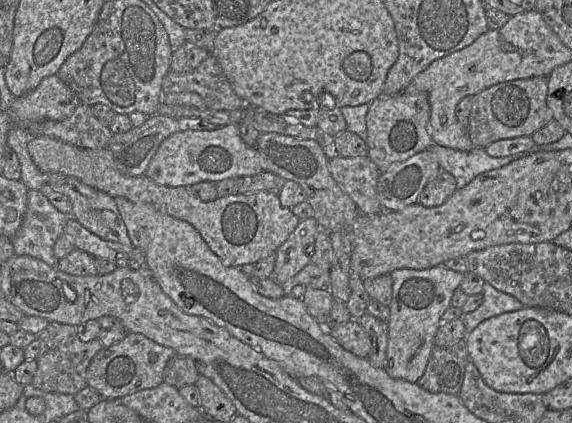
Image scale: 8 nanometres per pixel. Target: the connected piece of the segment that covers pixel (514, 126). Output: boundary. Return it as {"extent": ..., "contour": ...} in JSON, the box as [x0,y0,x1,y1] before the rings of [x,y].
{"extent":[467,76,553,148],"contour":[[[545,76],[515,79],[488,87],[472,97],[467,133],[475,147],[485,148],[499,139],[531,136],[553,120],[547,106],[548,80]]]}

